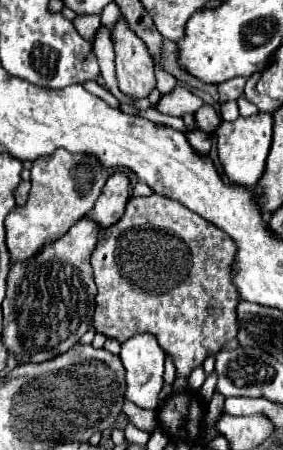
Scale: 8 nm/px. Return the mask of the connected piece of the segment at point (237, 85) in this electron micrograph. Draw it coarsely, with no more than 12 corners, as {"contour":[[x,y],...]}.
{"contour":[[234,77],[218,85],[218,101],[242,97],[246,77]]}

